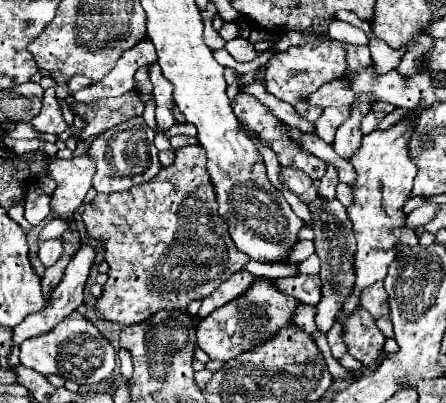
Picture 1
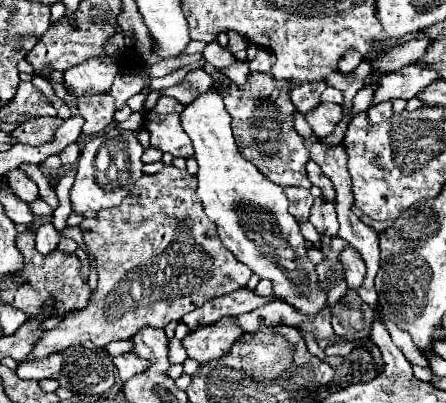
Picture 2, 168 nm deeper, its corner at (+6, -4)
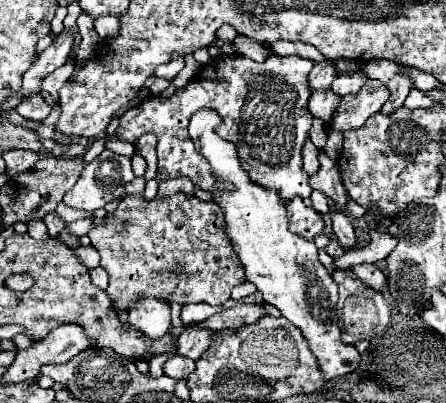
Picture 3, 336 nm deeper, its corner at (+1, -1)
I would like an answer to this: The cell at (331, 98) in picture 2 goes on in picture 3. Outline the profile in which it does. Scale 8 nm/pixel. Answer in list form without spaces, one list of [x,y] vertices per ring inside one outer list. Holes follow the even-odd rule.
[[[349,72],[349,74],[341,74],[333,80],[331,90],[335,90],[335,94],[339,96],[347,96],[347,94],[355,94],[359,92],[367,82],[367,74],[365,72]]]

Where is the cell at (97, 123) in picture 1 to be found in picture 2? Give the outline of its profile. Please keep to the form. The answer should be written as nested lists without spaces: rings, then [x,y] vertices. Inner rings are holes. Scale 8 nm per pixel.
[[[38,117],[38,119],[30,119],[30,123],[22,123],[12,135],[20,143],[44,145],[54,141],[54,133],[62,123],[64,121],[60,117]]]

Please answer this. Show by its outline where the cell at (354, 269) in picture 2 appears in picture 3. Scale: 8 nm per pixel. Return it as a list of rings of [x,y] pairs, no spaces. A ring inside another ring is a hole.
[[[333,210],[331,214],[331,222],[333,222],[333,236],[345,246],[353,246],[355,244],[355,232],[353,232],[353,226],[349,222],[349,218],[345,216],[345,212],[341,210]]]

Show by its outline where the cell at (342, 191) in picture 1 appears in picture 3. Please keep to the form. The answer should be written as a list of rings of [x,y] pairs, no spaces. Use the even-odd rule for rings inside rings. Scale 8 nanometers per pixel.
[[[307,140],[307,142],[303,144],[303,150],[301,150],[301,154],[303,154],[305,172],[307,172],[307,174],[315,174],[315,172],[319,170],[319,150],[315,148],[315,144]]]

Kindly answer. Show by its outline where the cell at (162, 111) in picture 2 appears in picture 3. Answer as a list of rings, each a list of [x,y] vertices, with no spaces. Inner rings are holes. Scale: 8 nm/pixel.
[[[221,54],[211,58],[197,70],[193,80],[175,90],[171,98],[149,96],[135,108],[125,112],[119,120],[117,138],[137,144],[137,140],[153,132],[157,136],[157,178],[159,182],[169,178],[187,176],[195,188],[205,192],[235,190],[231,184],[221,184],[213,174],[205,158],[201,158],[189,138],[189,116],[201,108],[213,108],[221,116],[219,136],[237,146],[237,156],[253,184],[273,188],[283,200],[295,196],[311,196],[309,174],[303,170],[301,146],[309,138],[313,116],[307,110],[311,94],[307,74],[313,68],[313,60],[301,56],[277,56],[269,54],[265,62],[255,62],[241,54]]]

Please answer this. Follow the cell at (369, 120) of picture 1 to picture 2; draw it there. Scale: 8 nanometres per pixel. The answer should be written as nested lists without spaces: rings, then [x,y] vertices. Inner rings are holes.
[[[378,103],[378,105],[372,105],[368,109],[370,123],[382,123],[382,121],[386,121],[390,117],[392,117],[392,105],[390,103]]]

